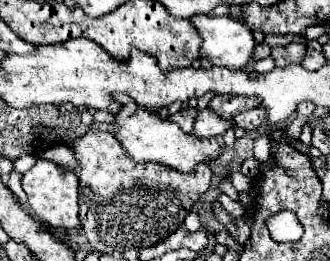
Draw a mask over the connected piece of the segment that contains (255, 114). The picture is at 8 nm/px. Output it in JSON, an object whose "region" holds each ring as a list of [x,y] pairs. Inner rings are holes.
{"region":[[[257,107],[257,109],[251,109],[251,111],[239,113],[233,121],[235,121],[237,127],[245,129],[247,133],[257,131],[257,129],[263,125],[263,121],[265,121],[265,109],[263,109],[263,107]]]}

